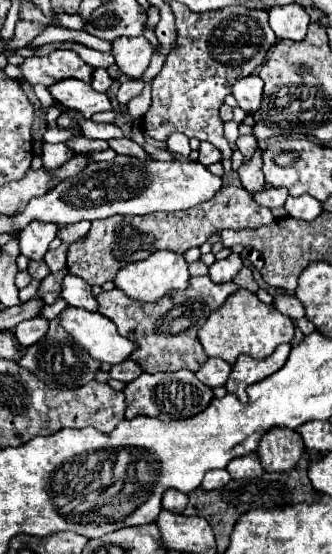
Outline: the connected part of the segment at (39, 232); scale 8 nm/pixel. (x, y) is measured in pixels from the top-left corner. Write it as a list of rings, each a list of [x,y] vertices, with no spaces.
[[[30,222],[22,234],[18,234],[20,252],[30,260],[42,260],[48,252],[50,242],[56,238],[58,226],[46,224],[46,222]]]

